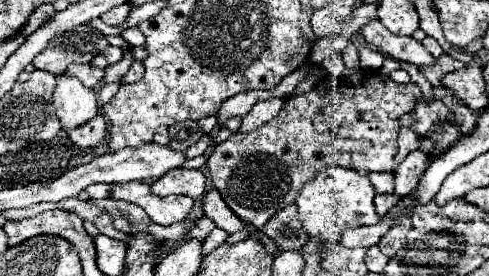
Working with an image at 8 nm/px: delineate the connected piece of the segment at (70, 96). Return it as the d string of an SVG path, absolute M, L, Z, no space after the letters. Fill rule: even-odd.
M67 75L57 77L53 105L61 121L61 127L65 131L81 127L99 113L95 93L87 89L77 77L67 77Z

